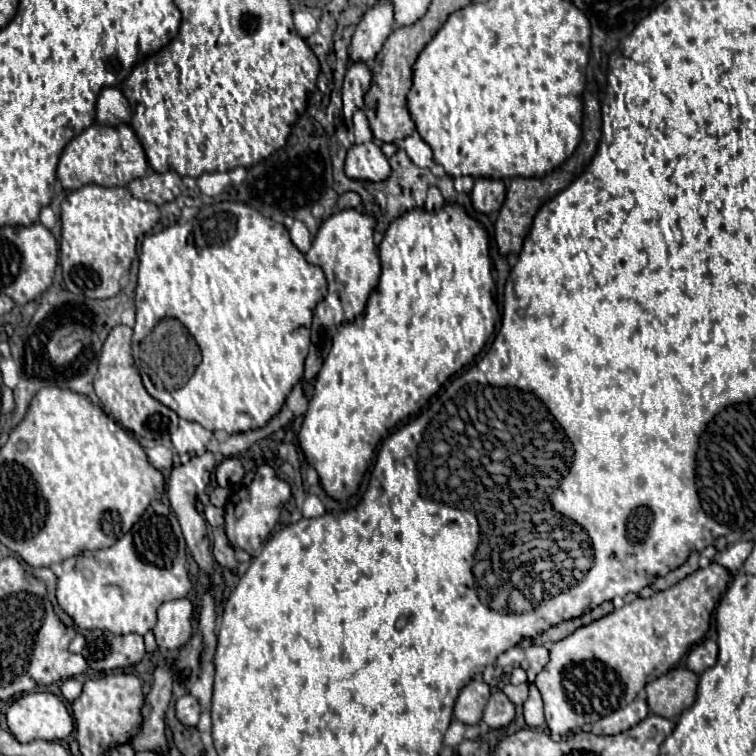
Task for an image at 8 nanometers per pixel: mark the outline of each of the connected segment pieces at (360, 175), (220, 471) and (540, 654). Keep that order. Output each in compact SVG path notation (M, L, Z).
M375 143L353 145L347 153L345 175L357 181L385 181L389 177L389 161Z
M225 459L217 467L217 483L221 487L237 485L237 483L241 483L243 477L245 477L245 469L243 469L243 465L241 465L239 459Z
M531 645L525 649L525 659L521 661L521 667L527 673L527 679L533 681L535 675L549 663L549 649L543 645Z

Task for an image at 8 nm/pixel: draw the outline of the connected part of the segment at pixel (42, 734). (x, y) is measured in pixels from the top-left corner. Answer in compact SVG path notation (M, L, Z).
M41 691L41 693L27 693L21 699L17 699L15 703L9 705L7 709L7 725L9 731L21 741L21 743L29 743L35 739L45 739L45 741L61 741L65 737L69 737L75 729L73 725L73 717L67 709L67 705L53 693L49 691Z

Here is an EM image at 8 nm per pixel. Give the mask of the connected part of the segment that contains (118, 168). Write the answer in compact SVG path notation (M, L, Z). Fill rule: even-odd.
M101 123L89 125L81 135L71 139L63 149L57 167L57 179L69 191L79 189L87 183L97 183L103 187L125 187L131 179L145 177L147 173L147 157L135 135L135 131L127 125L107 127Z

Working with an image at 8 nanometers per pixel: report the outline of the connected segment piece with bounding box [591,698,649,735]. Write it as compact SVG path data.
M636 698L627 707L615 711L613 715L599 719L597 723L593 723L591 733L595 733L595 735L619 735L619 733L631 729L633 725L637 725L648 714L647 702L644 699Z

